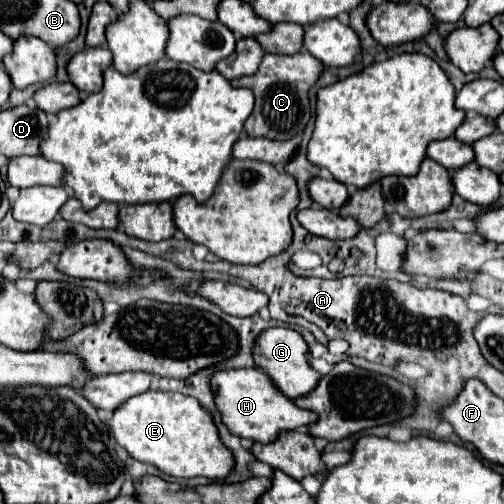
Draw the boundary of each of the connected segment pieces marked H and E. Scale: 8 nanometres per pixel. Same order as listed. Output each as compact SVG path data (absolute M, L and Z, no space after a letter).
M239 368L239 370L215 370L211 376L211 390L215 408L221 414L223 424L231 434L257 440L261 444L273 442L281 430L295 430L315 422L317 414L311 410L297 408L285 394L281 394L275 384L257 368Z
M147 390L131 400L125 400L107 420L107 426L115 442L123 446L131 458L153 464L161 472L175 478L207 476L217 480L225 478L233 468L233 456L219 440L209 412L191 396Z

